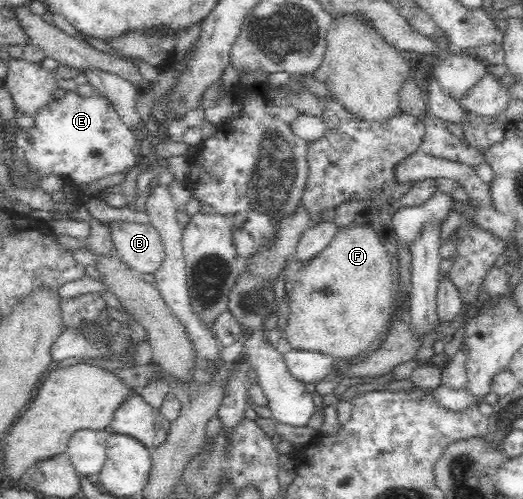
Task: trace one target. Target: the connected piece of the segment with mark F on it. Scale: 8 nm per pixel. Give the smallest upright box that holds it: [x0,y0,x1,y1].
[284,226,395,364]

